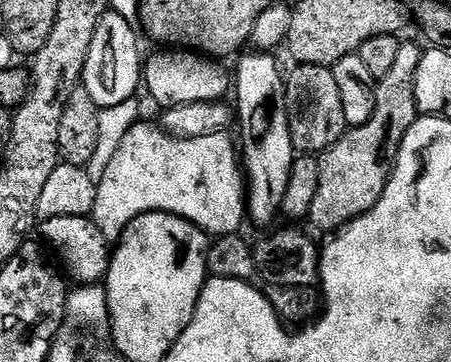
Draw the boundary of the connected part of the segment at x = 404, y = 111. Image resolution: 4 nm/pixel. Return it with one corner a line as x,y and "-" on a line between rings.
403,43
392,63
392,71
388,71
388,75
384,75
377,82
372,115
362,125
347,128
346,134
331,149
318,157
320,187
316,187
316,199
312,199
309,224
314,224
318,229
330,229
329,231
344,229
357,217
362,217
368,211
372,211
372,207
376,207
376,203
384,195
386,185
390,182
390,172
394,169
400,143
404,135
408,135
408,127
412,127
412,123
420,116
414,90
414,76
416,67
420,67
423,52
423,46

